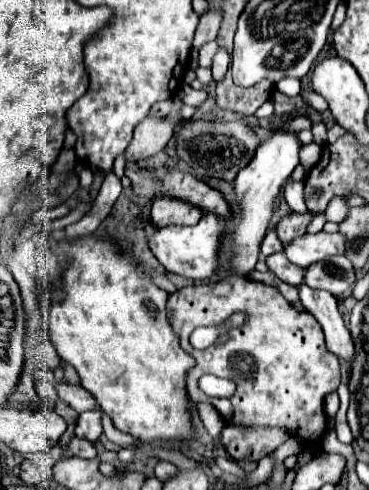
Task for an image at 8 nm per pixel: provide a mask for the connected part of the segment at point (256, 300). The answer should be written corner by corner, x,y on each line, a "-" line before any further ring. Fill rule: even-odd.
228,276
216,284
198,284
198,286
186,286
182,290
176,290
168,298
168,310
172,312
170,322
174,326
174,332
180,336
182,350
196,360
196,366
188,370
188,378
186,378
186,388
192,402
212,404
218,410
218,414
224,418
224,422
232,426
282,428
286,432
292,432
290,436
298,438
298,442
308,450
316,448
322,442
328,428
328,418
324,412
324,396
336,392
340,384
340,364
338,358
332,352
328,352
324,344
324,332
310,312
296,310
276,288
238,276
-
236,312
244,312
248,316
242,326
230,328
228,332
220,334
216,342
206,350
196,350
190,346
188,338
194,328
222,324
-
204,374
214,374
220,378
234,380
236,392
230,398
208,398
198,388
198,378

